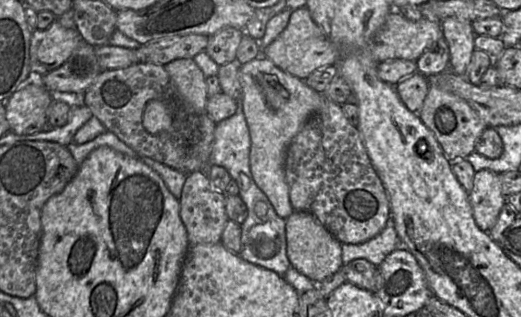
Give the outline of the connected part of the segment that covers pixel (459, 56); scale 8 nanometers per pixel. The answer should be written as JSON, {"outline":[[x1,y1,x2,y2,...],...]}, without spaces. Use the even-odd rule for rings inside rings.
{"outline":[[447,17,440,22,443,36,449,46,449,69,466,76,472,53,475,50,475,32,472,22,456,17]]}

